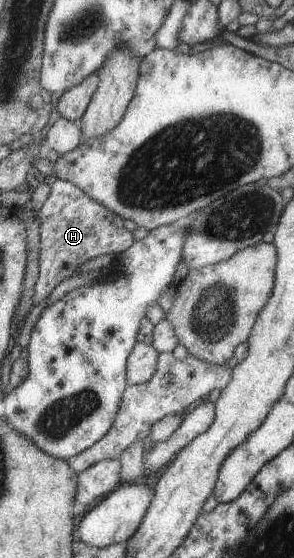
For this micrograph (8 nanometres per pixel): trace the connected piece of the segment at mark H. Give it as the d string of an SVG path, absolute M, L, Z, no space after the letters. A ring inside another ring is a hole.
M57 179L51 184L47 199L38 209L38 218L38 276L33 286L33 307L87 260L107 254L118 256L134 242L132 233L123 227L123 219L87 198L67 181Z

